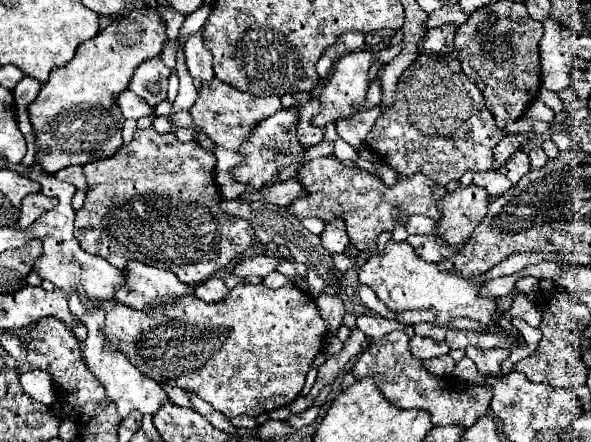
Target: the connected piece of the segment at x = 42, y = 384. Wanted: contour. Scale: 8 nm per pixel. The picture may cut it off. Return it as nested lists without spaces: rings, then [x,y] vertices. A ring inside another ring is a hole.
[[[32,370],[20,376],[20,384],[28,396],[46,404],[46,400],[56,400],[56,392],[52,388],[52,374],[44,370]]]

